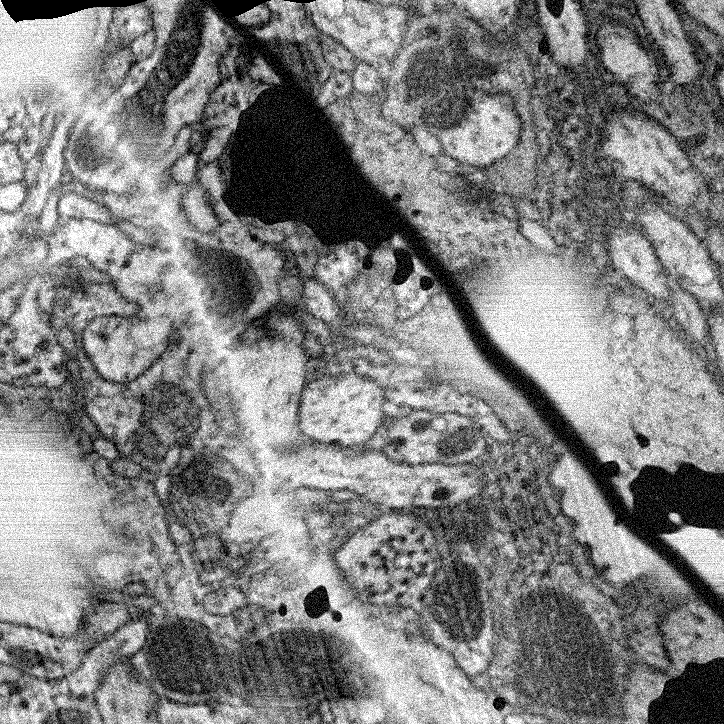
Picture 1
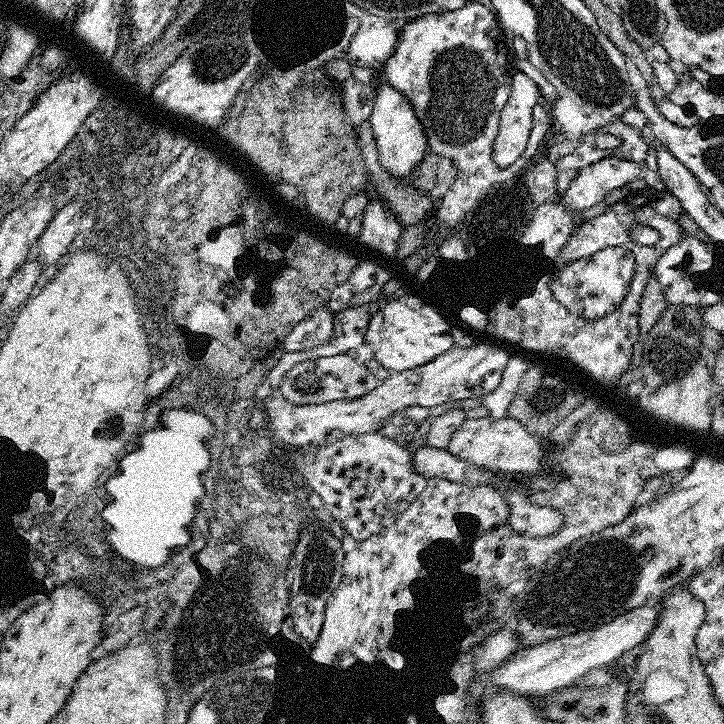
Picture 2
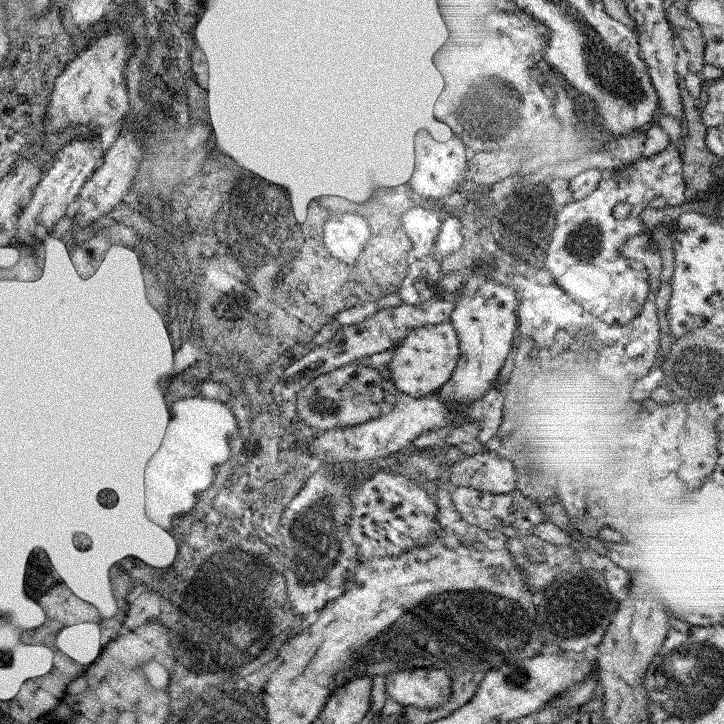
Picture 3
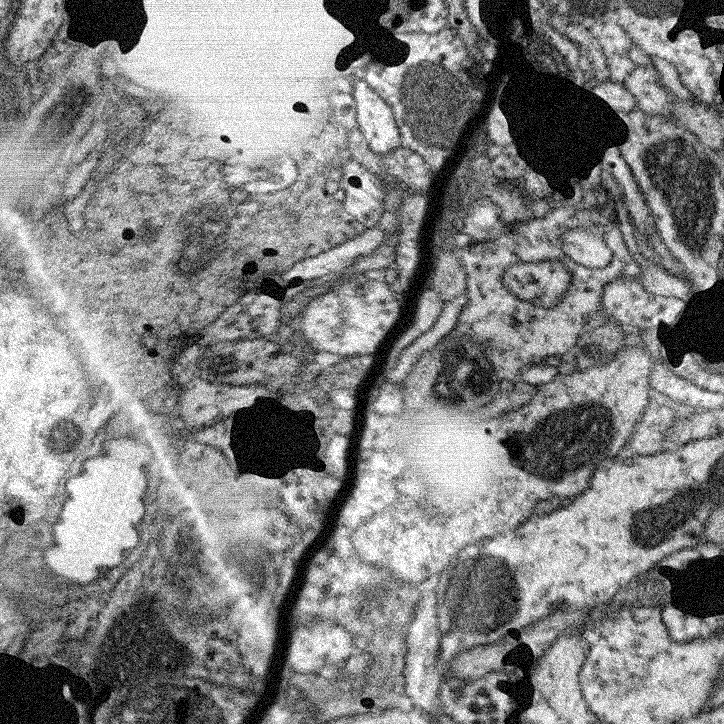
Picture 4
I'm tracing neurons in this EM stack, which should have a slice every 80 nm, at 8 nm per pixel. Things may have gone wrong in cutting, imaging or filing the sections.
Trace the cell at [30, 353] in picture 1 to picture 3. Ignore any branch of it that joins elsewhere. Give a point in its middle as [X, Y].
[710, 287]

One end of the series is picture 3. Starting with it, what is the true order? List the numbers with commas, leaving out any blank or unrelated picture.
3, 1, 2, 4

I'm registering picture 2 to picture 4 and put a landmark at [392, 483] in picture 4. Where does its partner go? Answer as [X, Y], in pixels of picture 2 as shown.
[497, 494]

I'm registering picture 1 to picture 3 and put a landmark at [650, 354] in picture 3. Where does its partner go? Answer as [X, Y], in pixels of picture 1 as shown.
[90, 411]

